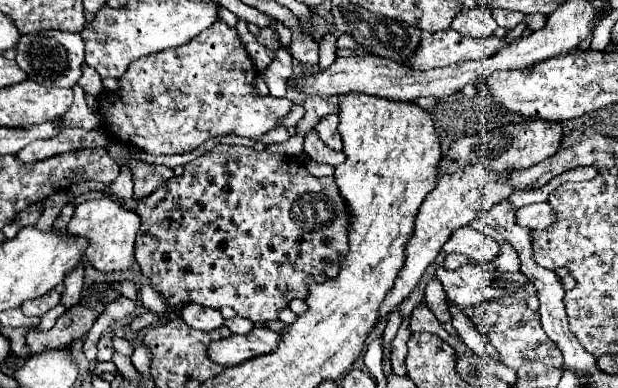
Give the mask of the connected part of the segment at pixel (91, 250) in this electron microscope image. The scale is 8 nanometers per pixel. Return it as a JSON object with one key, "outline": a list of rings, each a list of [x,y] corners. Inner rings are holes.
{"outline":[[[108,197],[88,199],[80,203],[74,211],[74,217],[68,223],[70,231],[74,231],[76,235],[86,235],[90,239],[90,247],[86,249],[86,259],[98,271],[132,271],[136,275],[142,275],[134,257],[134,241],[140,231],[140,225],[142,221],[136,215],[136,211],[124,209],[120,203]]]}

